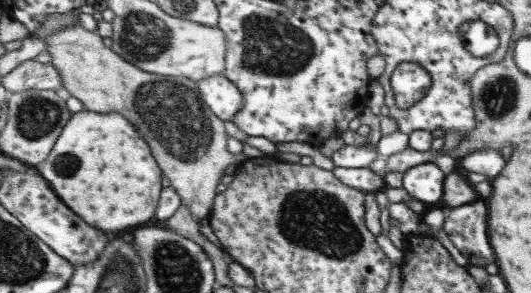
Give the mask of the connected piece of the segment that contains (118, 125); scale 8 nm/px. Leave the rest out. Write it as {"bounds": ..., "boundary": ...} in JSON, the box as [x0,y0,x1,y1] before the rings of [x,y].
{"bounds":[34,109,163,231],"boundary":[[[85,109],[73,114],[51,155],[34,168],[48,179],[57,195],[61,195],[60,198],[65,199],[65,203],[69,203],[77,215],[81,215],[89,225],[99,225],[103,231],[121,231],[139,223],[147,223],[155,217],[163,191],[163,171],[157,165],[149,143],[141,137],[135,125],[119,112],[102,114]]]}

